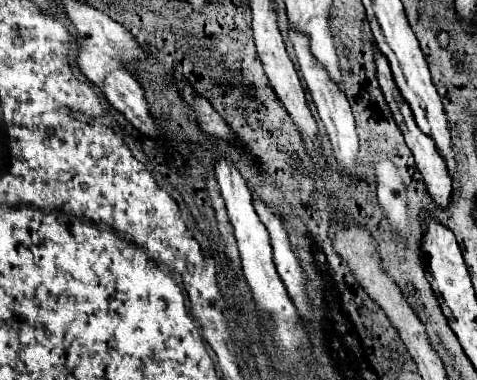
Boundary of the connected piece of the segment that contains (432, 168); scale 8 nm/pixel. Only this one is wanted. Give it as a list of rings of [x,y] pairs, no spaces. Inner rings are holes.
[[[375,51],[375,63],[377,63],[377,79],[379,79],[379,85],[383,89],[383,95],[385,95],[385,101],[389,103],[389,109],[399,125],[399,129],[403,131],[403,137],[405,137],[405,143],[407,147],[413,151],[415,155],[415,165],[417,165],[417,171],[421,173],[421,179],[425,181],[425,187],[427,187],[427,193],[429,197],[439,205],[439,207],[449,207],[449,195],[451,195],[451,177],[447,173],[447,167],[445,167],[445,161],[441,159],[439,151],[435,149],[435,143],[433,139],[425,137],[425,133],[417,127],[415,119],[413,119],[413,113],[409,111],[407,103],[401,99],[401,93],[397,91],[397,85],[393,83],[393,77],[391,77],[391,71],[389,71],[389,63],[385,59],[385,55],[379,55],[379,51]]]

